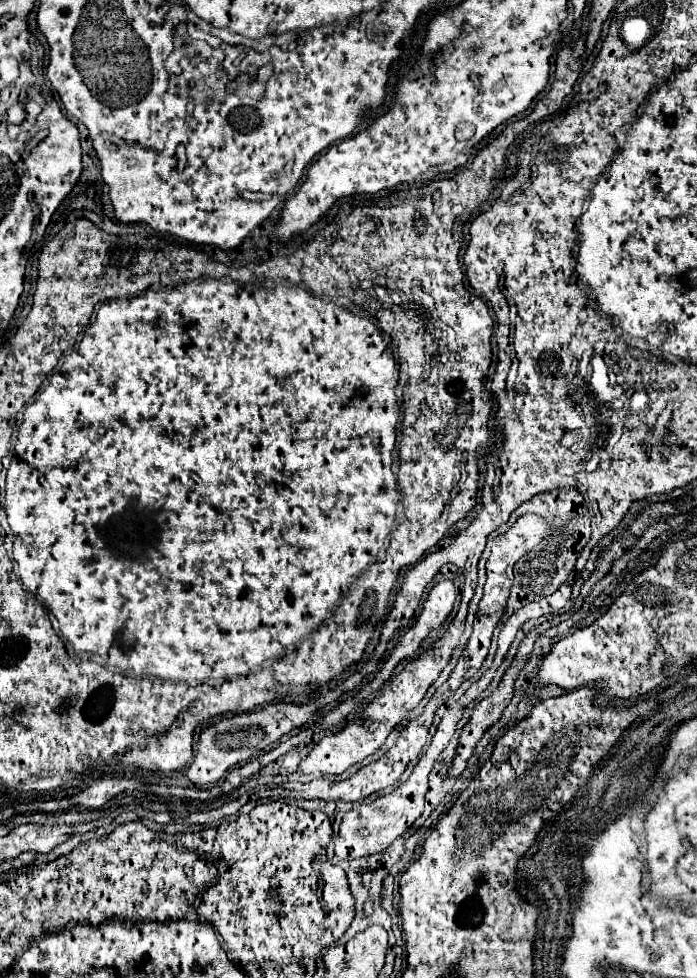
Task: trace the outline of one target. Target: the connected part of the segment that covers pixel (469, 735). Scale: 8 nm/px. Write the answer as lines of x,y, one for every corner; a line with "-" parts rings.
507,669
503,679
499,681
497,689
489,697
485,697
483,701
479,701
473,707
471,719
461,729
457,753
455,753
455,759
453,759
453,765
451,765
449,773
447,773
447,777
459,777
463,773
463,769
467,765
467,759
473,755
473,749
475,749
477,741
501,717
503,709
509,705
509,699
513,697
515,679
517,679
517,669
515,671

